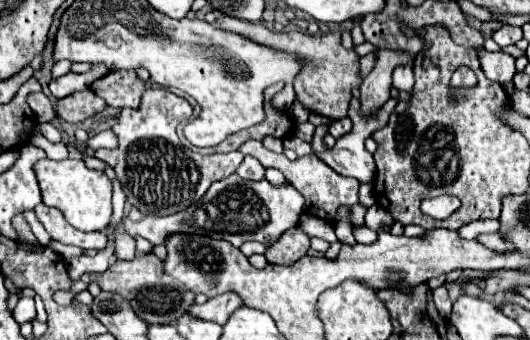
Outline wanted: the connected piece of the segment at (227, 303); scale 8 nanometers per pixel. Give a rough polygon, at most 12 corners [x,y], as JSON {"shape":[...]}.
{"shape":[[237,294],[191,306],[191,316],[225,324],[241,306]]}

